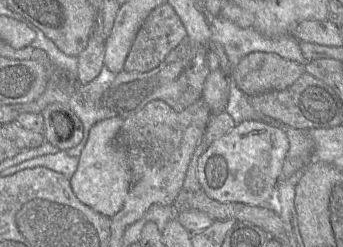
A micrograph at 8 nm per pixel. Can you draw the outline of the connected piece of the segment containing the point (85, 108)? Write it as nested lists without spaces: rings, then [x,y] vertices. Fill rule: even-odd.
[[[104,65],[99,75],[89,83],[81,83],[70,99],[70,108],[83,124],[83,138],[77,146],[65,151],[68,155],[79,158],[87,142],[91,127],[100,120],[115,116],[112,110],[101,104],[101,97],[113,83],[115,75]]]

